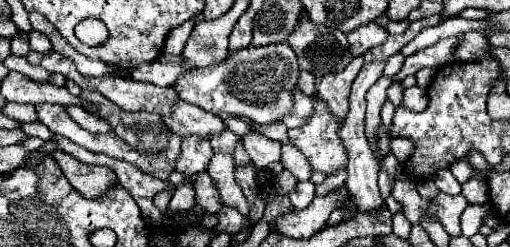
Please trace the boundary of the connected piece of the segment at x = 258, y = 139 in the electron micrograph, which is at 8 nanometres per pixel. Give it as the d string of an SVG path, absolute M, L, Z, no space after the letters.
M260 133L244 135L244 147L246 147L252 163L260 169L266 169L270 163L276 163L280 159L280 143L270 141L268 137L264 137Z

